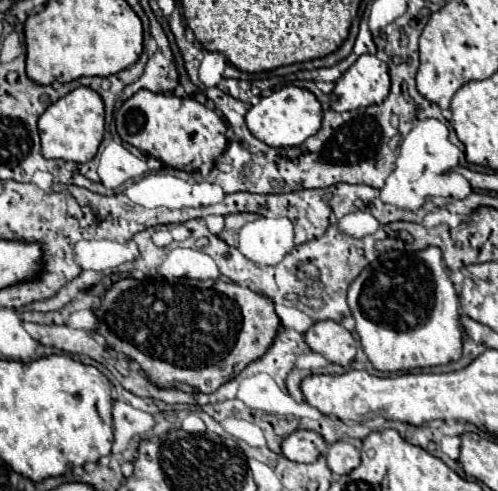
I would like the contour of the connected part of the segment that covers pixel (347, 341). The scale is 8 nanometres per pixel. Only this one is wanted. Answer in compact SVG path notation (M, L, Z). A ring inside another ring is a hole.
M333 320L315 322L305 332L305 342L313 352L323 354L329 362L347 368L357 354L357 342L349 330Z

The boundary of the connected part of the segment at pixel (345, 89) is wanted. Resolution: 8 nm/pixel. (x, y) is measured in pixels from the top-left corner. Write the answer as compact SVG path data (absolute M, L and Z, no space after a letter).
M363 54L343 72L331 92L331 108L337 112L381 104L391 88L389 68L373 54Z

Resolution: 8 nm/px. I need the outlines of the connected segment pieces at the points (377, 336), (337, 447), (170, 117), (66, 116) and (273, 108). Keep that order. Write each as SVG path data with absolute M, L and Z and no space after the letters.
M435 246L417 252L391 250L377 256L349 286L347 304L357 322L361 346L381 372L441 366L463 356L467 332L459 320L459 292Z
M337 440L329 446L327 454L327 466L331 468L331 472L335 474L347 474L351 472L353 468L359 466L359 448L349 442L349 440Z
M139 90L119 108L117 116L119 136L137 146L147 156L159 158L165 166L179 168L185 172L195 172L205 162L213 162L227 148L227 124L209 106L197 102L195 98L177 98L175 94L157 94L151 90Z
M79 86L67 96L51 104L39 118L39 136L45 158L61 158L73 162L89 162L105 134L105 106L103 98L89 86Z
M283 86L281 90L275 90L271 96L263 96L255 106L251 106L251 110L245 116L245 122L251 134L267 146L301 146L307 138L319 132L323 122L323 108L311 90L299 86Z

